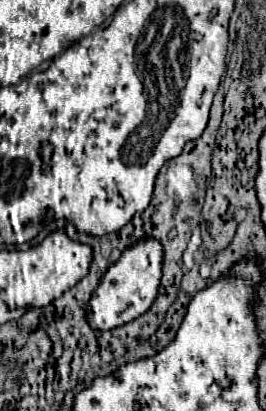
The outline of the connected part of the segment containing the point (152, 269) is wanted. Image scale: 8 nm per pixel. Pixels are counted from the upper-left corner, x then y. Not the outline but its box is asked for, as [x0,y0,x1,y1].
[88,239,162,329]

